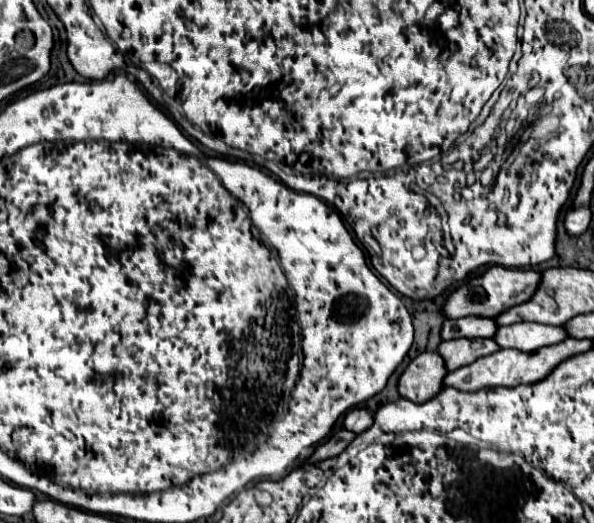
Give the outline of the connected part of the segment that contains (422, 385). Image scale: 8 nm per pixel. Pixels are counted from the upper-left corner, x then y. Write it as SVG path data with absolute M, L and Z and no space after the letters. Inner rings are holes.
M421 353L407 365L405 373L401 375L399 393L413 403L425 403L445 387L443 379L447 373L449 371L445 369L441 355Z

